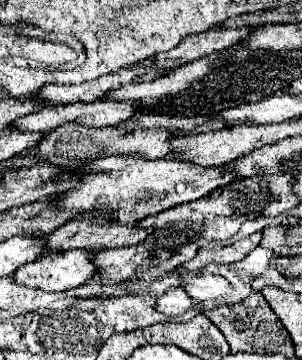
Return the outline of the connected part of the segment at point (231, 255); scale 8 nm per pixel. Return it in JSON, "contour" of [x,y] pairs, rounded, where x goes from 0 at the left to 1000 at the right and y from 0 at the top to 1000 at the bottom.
{"contour":[[[864,644],[831,650],[825,661],[785,667],[765,683],[745,683],[732,694],[666,694],[666,706],[646,711],[646,722],[599,733],[599,750],[659,750],[685,733],[758,733],[758,728],[785,728],[798,722],[818,700],[831,700],[844,683],[858,683],[864,667]]]}

